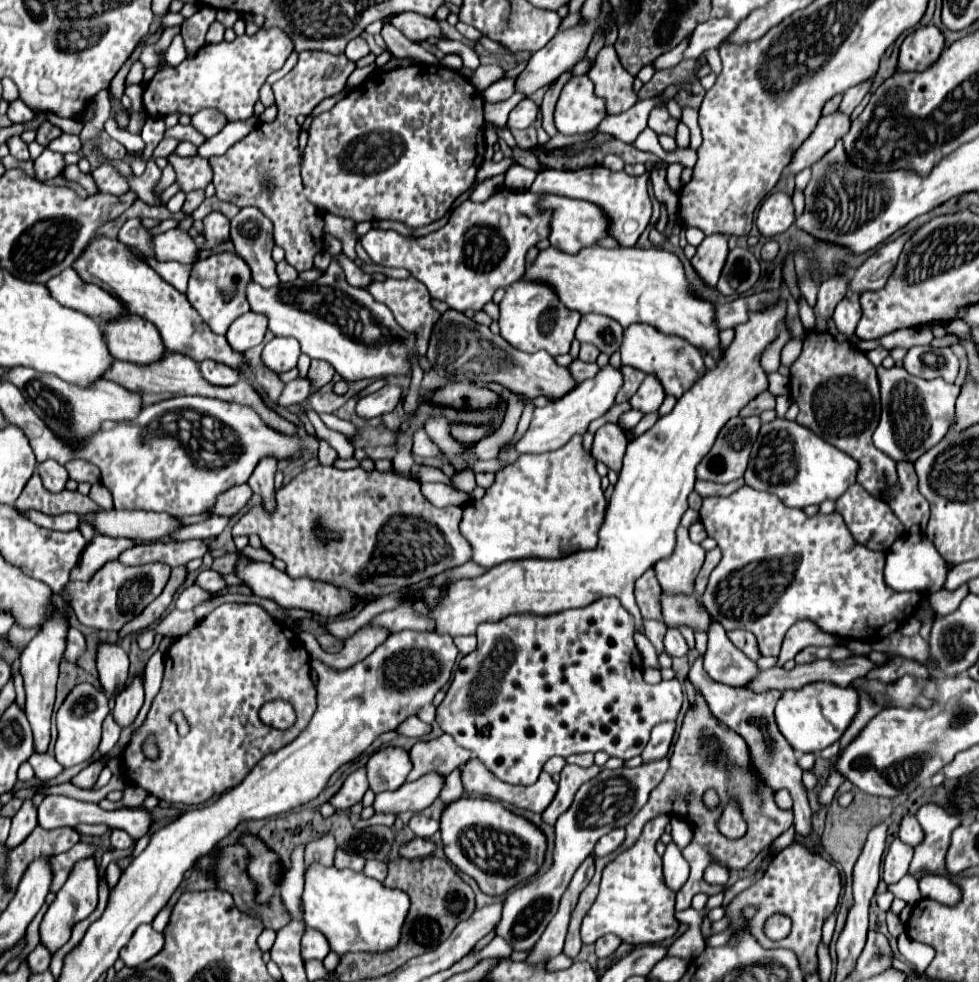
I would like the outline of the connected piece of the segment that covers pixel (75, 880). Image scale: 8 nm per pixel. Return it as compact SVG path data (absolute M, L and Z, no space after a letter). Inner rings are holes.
M84 860L76 864L72 876L66 880L64 888L56 894L56 900L50 904L48 912L44 914L44 920L40 924L40 944L46 946L50 954L54 954L70 940L74 924L88 918L94 912L96 904L98 904L98 866L94 860Z

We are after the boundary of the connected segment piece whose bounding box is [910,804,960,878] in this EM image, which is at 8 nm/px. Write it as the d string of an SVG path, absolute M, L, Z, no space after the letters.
M924 804L916 814L926 838L922 844L914 848L914 860L910 864L910 872L918 872L926 868L930 874L954 878L944 868L944 856L951 842L952 830L960 826L956 816L944 812L944 808L936 808L936 804Z

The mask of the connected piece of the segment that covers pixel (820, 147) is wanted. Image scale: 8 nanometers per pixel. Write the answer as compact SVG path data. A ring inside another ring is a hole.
M832 112L830 116L824 116L816 130L808 136L808 140L796 150L788 170L792 170L794 174L810 168L816 160L820 160L820 156L824 156L840 136L844 136L850 128L850 116L844 112Z

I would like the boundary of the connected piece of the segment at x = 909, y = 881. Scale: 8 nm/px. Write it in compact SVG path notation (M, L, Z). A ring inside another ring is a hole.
M904 876L900 882L888 886L888 890L890 890L896 898L902 898L902 900L908 902L908 904L916 904L916 902L922 898L922 894L920 894L920 890L918 890L918 882L916 882L912 876Z

